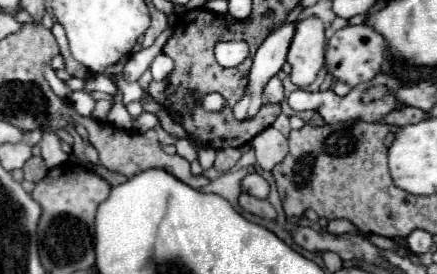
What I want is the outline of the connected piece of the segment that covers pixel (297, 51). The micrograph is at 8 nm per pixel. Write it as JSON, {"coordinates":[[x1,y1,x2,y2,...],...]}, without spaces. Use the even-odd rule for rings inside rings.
{"coordinates":[[315,17,297,21,297,31,287,55,287,63,293,67,289,75,291,81,299,89,311,85,323,67,323,57,325,57,323,23]]}

